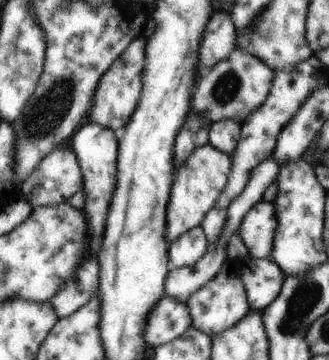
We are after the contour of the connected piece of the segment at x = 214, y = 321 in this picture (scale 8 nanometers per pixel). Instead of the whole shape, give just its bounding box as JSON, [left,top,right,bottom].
[186,256,251,338]

